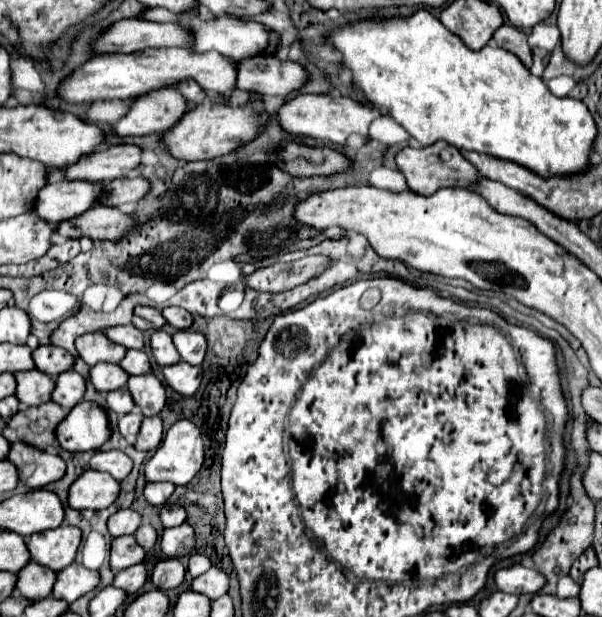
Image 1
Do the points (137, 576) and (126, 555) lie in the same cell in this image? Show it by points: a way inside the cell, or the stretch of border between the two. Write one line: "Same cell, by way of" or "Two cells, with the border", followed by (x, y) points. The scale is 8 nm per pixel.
Two cells, with the border (115, 574), (117, 574), (119, 571), (122, 571), (123, 569), (127, 569), (127, 567), (132, 567), (133, 565), (138, 565), (139, 563), (145, 561)

